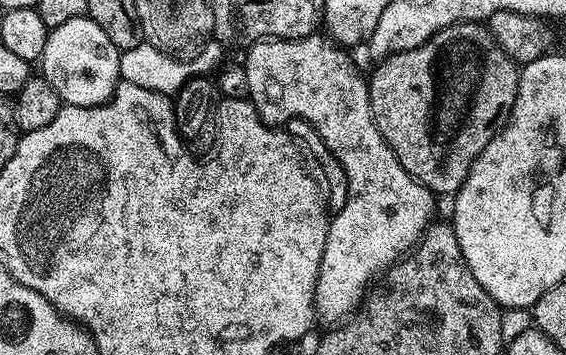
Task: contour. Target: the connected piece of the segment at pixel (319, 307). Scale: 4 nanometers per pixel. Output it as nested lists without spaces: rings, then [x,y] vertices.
[[[315,33],[308,38],[261,40],[251,43],[247,50],[248,59],[243,59],[242,65],[248,81],[248,98],[259,112],[260,119],[265,124],[284,124],[280,122],[288,122],[291,118],[309,122],[316,129],[317,136],[324,141],[325,148],[344,169],[344,178],[348,181],[348,199],[337,214],[331,215],[328,223],[326,248],[322,252],[322,264],[316,281],[314,310],[324,318],[351,315],[365,301],[366,291],[374,280],[401,261],[424,237],[425,230],[433,225],[432,213],[436,210],[437,195],[417,178],[410,176],[406,168],[402,168],[398,156],[372,123],[365,75],[360,75],[347,49],[341,48],[331,38]]]

